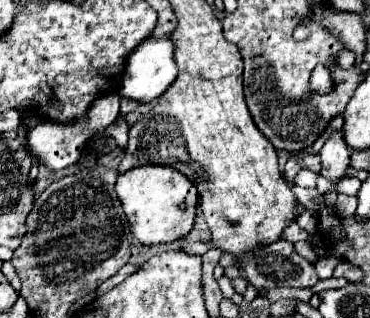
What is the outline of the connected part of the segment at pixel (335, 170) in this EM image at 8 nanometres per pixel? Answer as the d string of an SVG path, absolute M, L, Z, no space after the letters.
M334 131L318 155L322 161L320 173L324 177L328 179L346 177L346 169L350 165L350 151L346 149L346 141L342 141L342 131Z

